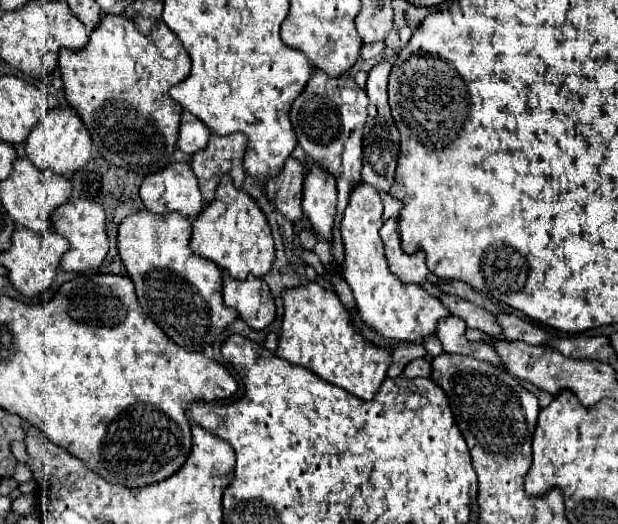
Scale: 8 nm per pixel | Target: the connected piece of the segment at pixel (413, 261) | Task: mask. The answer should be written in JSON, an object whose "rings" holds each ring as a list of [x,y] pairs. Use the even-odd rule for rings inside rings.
{"rings":[[[398,215],[390,217],[384,227],[380,229],[380,237],[386,249],[386,259],[390,271],[402,279],[404,283],[424,283],[428,279],[428,267],[426,267],[426,255],[422,251],[408,255],[400,247],[398,239]]]}

